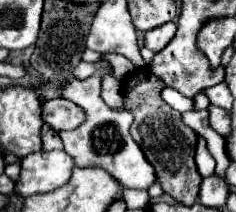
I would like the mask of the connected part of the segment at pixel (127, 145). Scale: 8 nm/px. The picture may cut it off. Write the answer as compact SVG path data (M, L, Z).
M104 67L94 71L92 77L84 79L84 81L68 81L66 89L82 89L86 81L90 79L98 79L98 99L90 101L90 121L84 121L80 127L76 127L74 131L64 131L60 133L62 141L64 141L64 151L74 159L76 167L100 167L104 171L108 171L120 185L124 187L134 187L134 189L148 189L150 183L156 181L156 175L152 171L152 165L146 161L142 149L136 145L136 141L130 137L128 129L132 125L132 115L126 113L116 113L112 111L100 97L100 87L102 87L102 79L104 75L108 75L112 69Z

